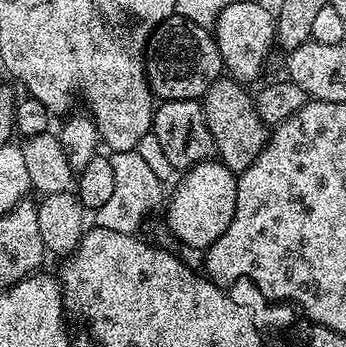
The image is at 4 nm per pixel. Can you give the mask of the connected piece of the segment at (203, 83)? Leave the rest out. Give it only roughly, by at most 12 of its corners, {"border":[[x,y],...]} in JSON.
{"border":[[167,16],[144,47],[153,97],[200,100],[224,72],[215,35]]}

